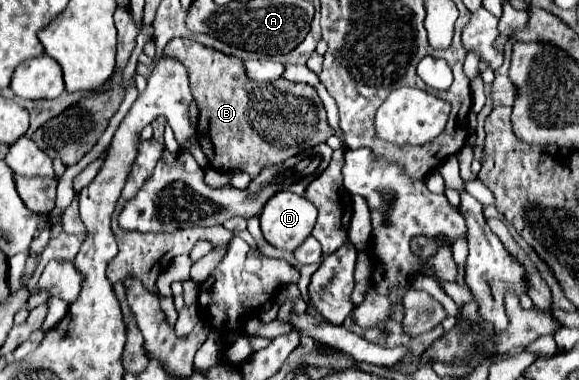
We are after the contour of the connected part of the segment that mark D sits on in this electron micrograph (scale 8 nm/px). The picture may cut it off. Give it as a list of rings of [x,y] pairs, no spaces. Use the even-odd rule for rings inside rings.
[[[280,191],[262,209],[260,225],[264,237],[278,249],[296,251],[310,237],[318,209],[302,195]]]

